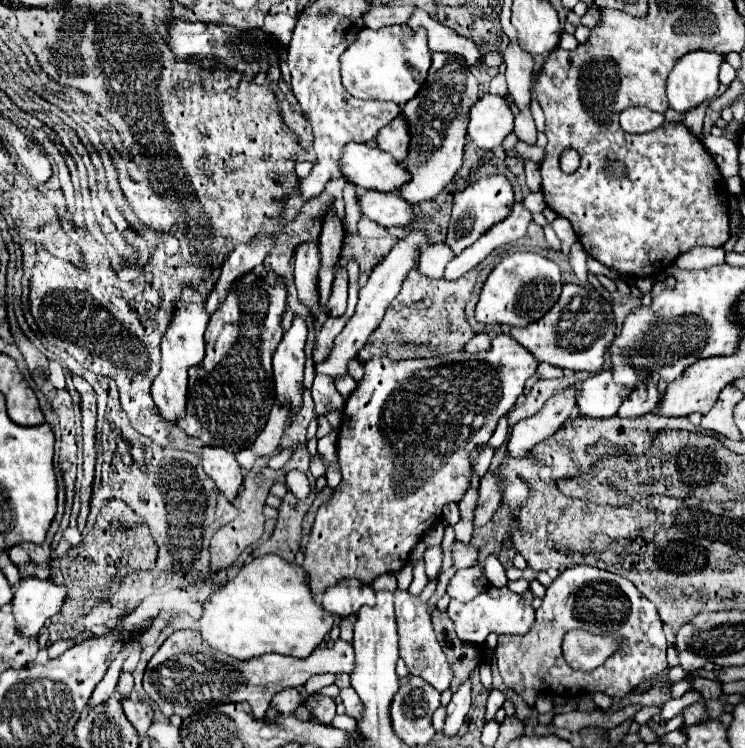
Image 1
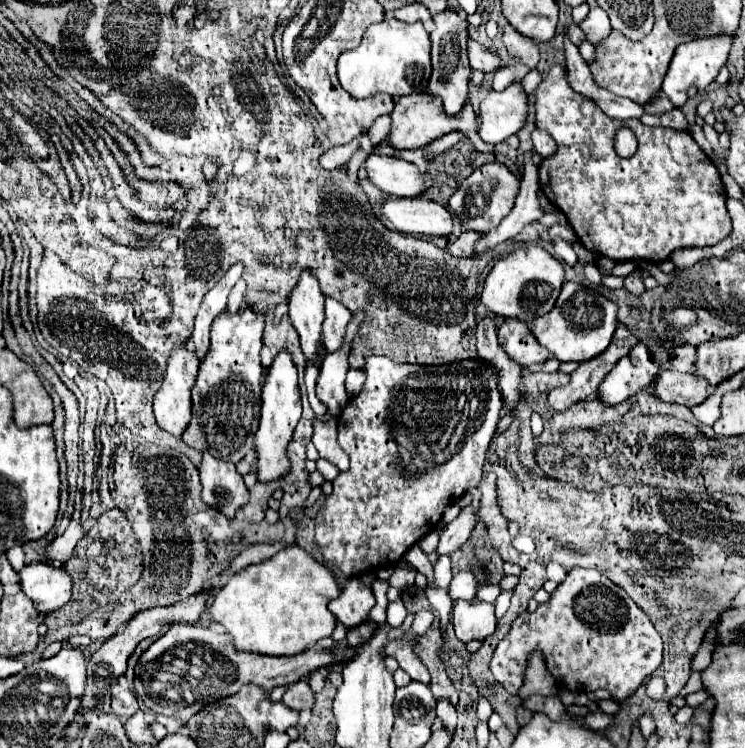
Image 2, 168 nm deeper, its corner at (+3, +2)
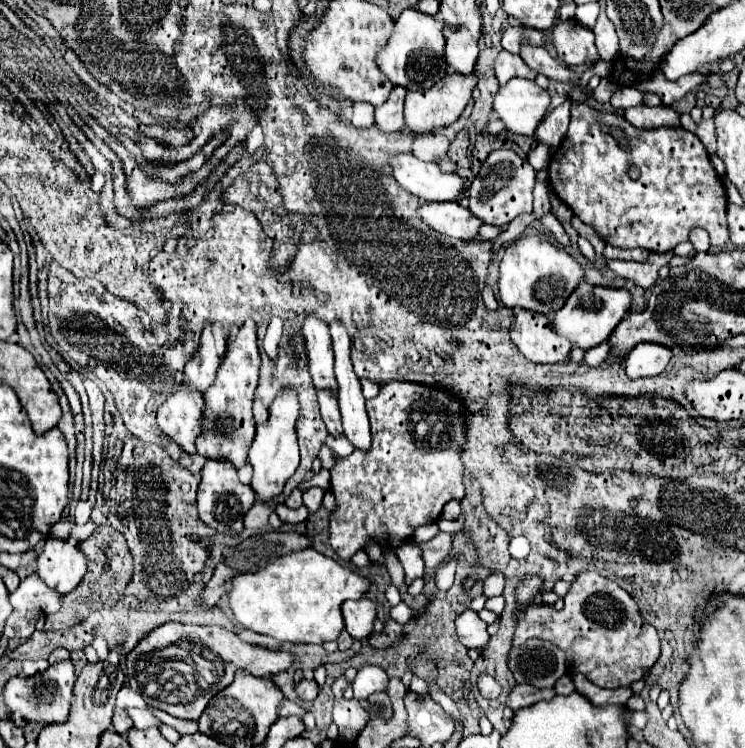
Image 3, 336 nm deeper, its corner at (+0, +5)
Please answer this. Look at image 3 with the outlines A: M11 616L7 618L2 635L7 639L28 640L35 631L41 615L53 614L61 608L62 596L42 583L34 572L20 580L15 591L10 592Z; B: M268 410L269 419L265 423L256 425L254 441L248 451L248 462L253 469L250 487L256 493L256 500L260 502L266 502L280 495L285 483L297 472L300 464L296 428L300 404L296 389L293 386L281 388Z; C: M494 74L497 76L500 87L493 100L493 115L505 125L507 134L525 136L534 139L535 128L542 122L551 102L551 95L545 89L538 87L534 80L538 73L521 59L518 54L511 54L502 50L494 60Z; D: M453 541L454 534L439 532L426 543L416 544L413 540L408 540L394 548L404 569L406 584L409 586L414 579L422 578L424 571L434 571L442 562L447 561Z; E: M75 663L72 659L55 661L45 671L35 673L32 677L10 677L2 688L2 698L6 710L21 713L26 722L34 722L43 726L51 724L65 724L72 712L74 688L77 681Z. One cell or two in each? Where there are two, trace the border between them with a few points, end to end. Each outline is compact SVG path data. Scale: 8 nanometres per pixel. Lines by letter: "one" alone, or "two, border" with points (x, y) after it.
A: one
B: one
C: two, border (533, 81), (528, 78), (513, 77), (500, 86)
D: two, border (418, 544), (422, 557), (424, 570)
E: one

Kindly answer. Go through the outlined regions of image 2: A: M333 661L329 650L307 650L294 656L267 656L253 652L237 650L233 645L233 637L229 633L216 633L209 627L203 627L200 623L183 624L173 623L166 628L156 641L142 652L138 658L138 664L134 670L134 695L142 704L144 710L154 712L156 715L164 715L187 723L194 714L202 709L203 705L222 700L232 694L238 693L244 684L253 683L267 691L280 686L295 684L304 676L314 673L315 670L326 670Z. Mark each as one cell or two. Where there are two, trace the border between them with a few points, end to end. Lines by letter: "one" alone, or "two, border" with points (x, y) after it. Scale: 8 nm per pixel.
A: one

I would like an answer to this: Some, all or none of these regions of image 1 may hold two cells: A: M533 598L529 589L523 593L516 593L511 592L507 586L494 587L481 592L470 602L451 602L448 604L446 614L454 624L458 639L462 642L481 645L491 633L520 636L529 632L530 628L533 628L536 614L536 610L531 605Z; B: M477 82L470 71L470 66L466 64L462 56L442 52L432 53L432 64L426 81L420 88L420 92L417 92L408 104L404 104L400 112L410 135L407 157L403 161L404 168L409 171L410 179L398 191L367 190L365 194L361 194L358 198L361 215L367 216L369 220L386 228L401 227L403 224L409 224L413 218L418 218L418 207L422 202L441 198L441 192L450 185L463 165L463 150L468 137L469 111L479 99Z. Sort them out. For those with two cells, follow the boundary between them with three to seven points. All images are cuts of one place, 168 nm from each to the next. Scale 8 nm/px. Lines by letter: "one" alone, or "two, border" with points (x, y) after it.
A: one
B: two, border (398, 191), (407, 202), (417, 210)

